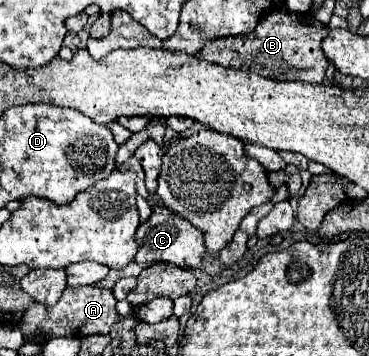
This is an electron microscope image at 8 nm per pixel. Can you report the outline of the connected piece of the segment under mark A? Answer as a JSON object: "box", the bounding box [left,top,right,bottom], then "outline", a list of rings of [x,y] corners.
{"box":[20,286,118,338],"outline":[[[76,286],[76,288],[66,288],[54,306],[32,304],[22,316],[20,330],[26,338],[40,338],[40,332],[48,338],[52,336],[84,338],[90,334],[108,334],[110,326],[116,320],[118,320],[118,312],[116,312],[116,298],[112,290],[100,290],[96,286]]]}

